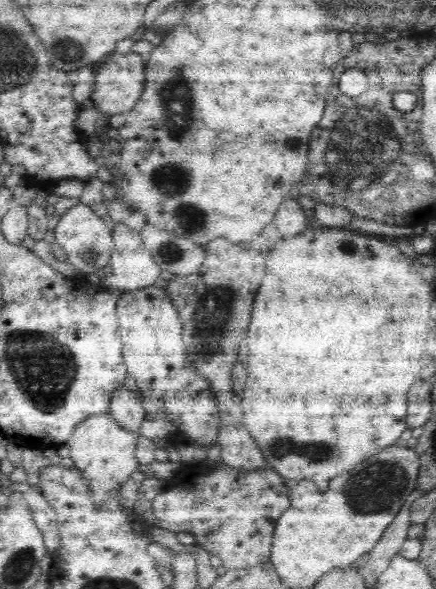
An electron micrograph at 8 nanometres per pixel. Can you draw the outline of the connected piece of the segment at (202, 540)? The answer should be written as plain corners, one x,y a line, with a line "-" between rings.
222,461
216,466
206,463
187,466
169,480
167,487
152,501
156,524
168,532
192,534
195,545
209,552
210,556
219,556
227,570
267,564
271,558
277,521
290,507
291,490
285,481
287,479
270,466
251,473
227,467

